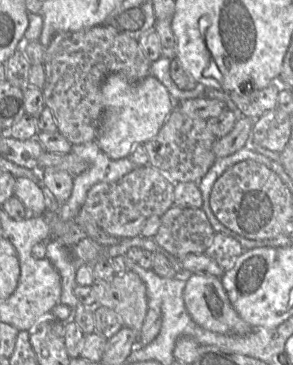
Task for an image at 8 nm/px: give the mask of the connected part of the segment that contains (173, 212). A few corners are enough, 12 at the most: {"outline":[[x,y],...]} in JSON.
{"outline":[[172,206],[154,240],[179,259],[215,233],[202,208]]}

